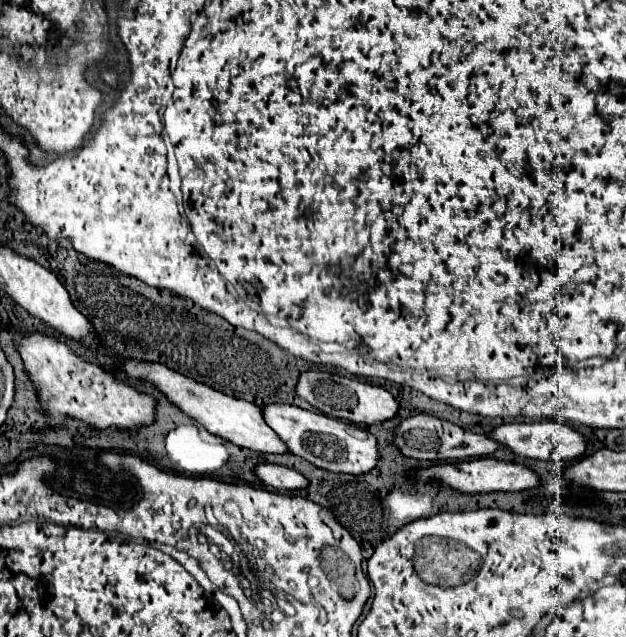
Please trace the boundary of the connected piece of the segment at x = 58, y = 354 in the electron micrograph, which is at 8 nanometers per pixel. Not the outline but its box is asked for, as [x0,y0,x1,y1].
[17,332,155,428]

